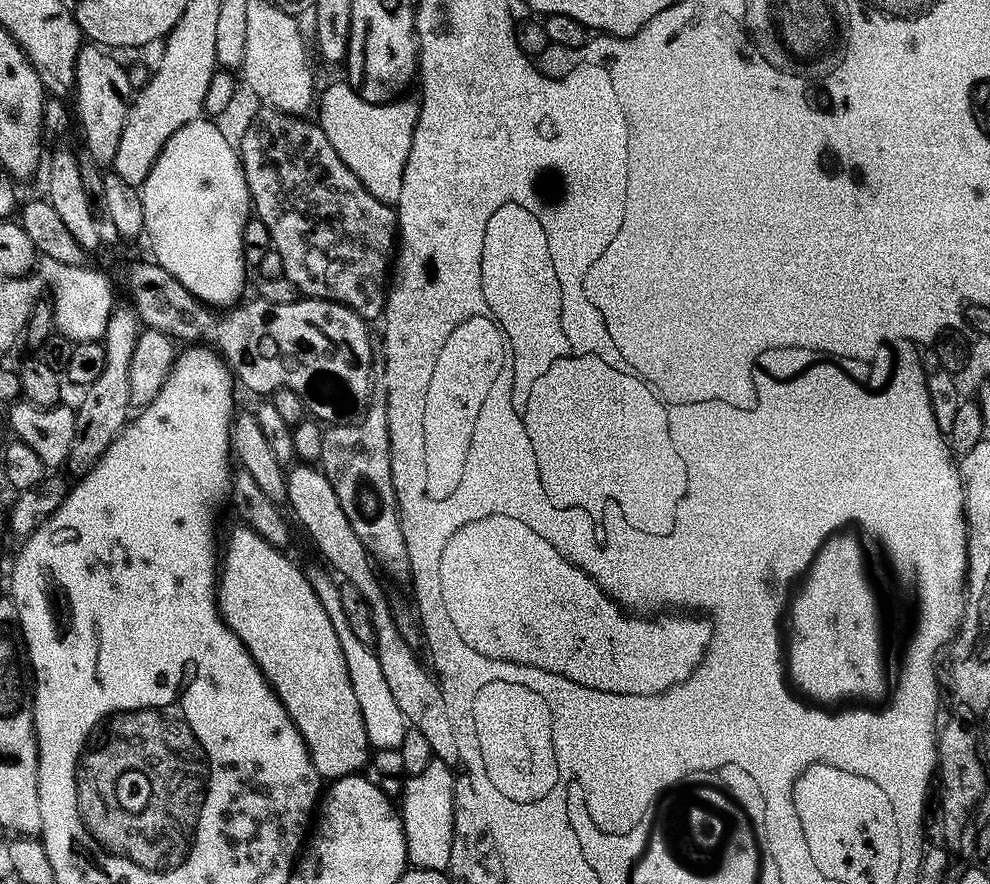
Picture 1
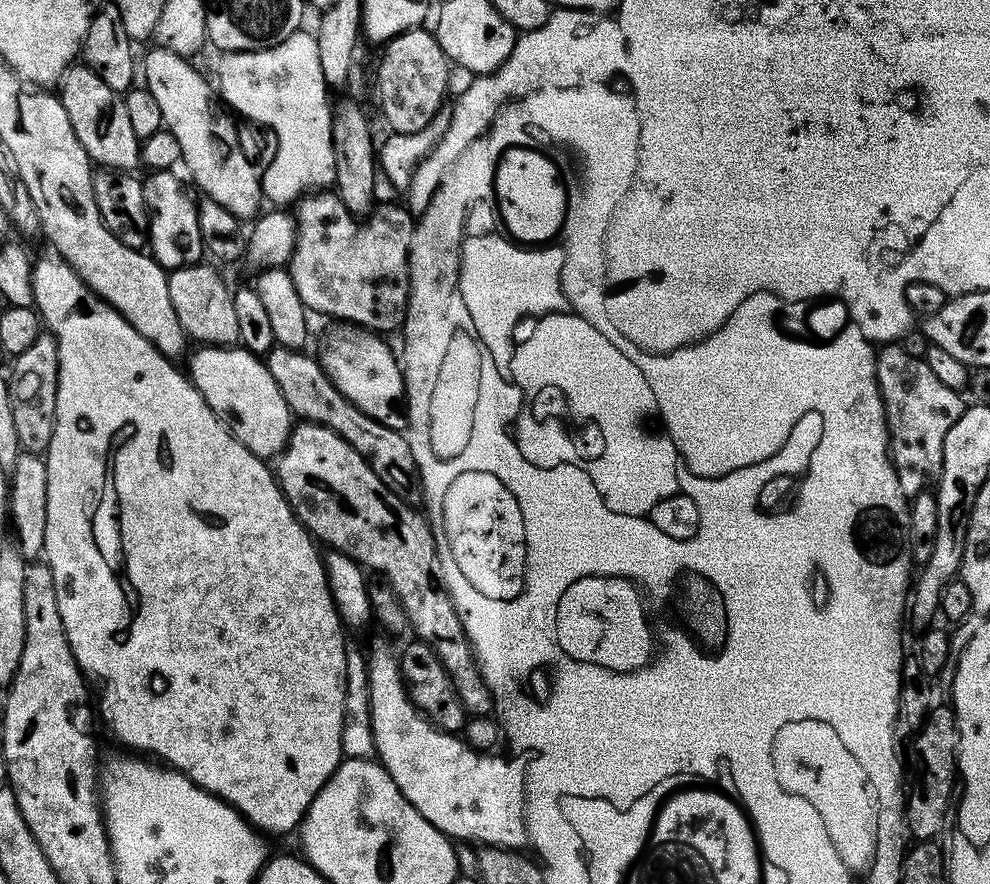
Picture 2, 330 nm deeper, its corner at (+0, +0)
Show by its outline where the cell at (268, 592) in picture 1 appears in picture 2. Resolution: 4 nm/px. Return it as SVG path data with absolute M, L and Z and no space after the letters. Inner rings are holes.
M51 254L38 259L32 266L32 299L34 307L40 313L47 331L56 337L58 346L58 402L56 403L56 421L54 422L54 434L52 441L46 453L46 463L48 473L46 474L46 538L44 539L43 559L46 561L48 569L54 574L54 590L58 590L58 610L62 614L62 626L66 626L66 638L70 642L70 650L74 650L74 658L78 662L81 672L85 677L92 678L97 676L98 679L104 680L104 685L100 688L100 716L104 719L106 727L112 731L112 736L120 744L125 744L125 749L131 750L136 754L152 754L148 752L157 752L159 759L169 768L174 768L181 772L183 776L188 776L202 790L222 798L230 805L236 808L248 819L249 824L261 833L268 832L288 832L299 829L300 821L308 812L310 802L322 790L322 786L334 774L334 770L339 766L344 751L342 750L342 722L344 721L344 703L346 702L346 629L341 621L334 598L330 594L328 585L328 575L324 569L321 549L311 532L300 523L300 519L292 513L292 507L284 496L284 491L276 483L276 477L273 469L269 467L260 457L250 454L238 438L232 436L232 431L223 424L210 410L210 406L202 398L202 394L192 385L191 379L183 371L180 372L175 368L173 361L169 357L163 356L153 344L126 318L112 308L111 305L100 299L87 284L84 283L76 271L70 265L64 262L63 256Z

